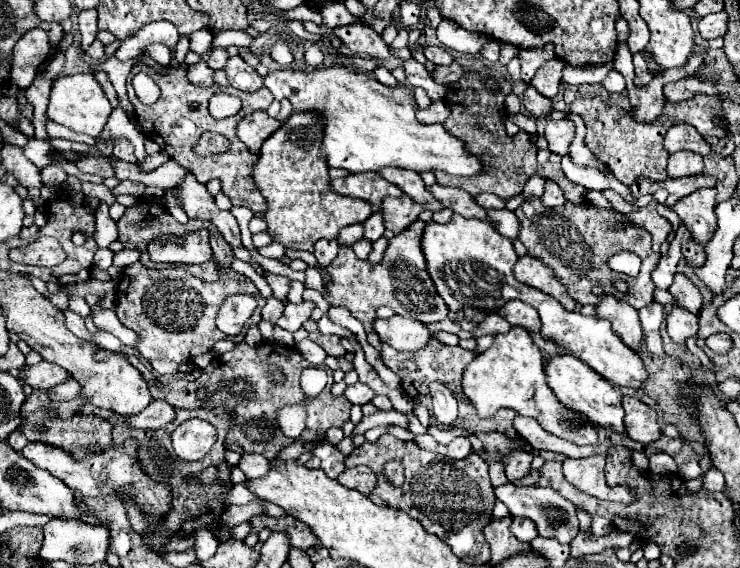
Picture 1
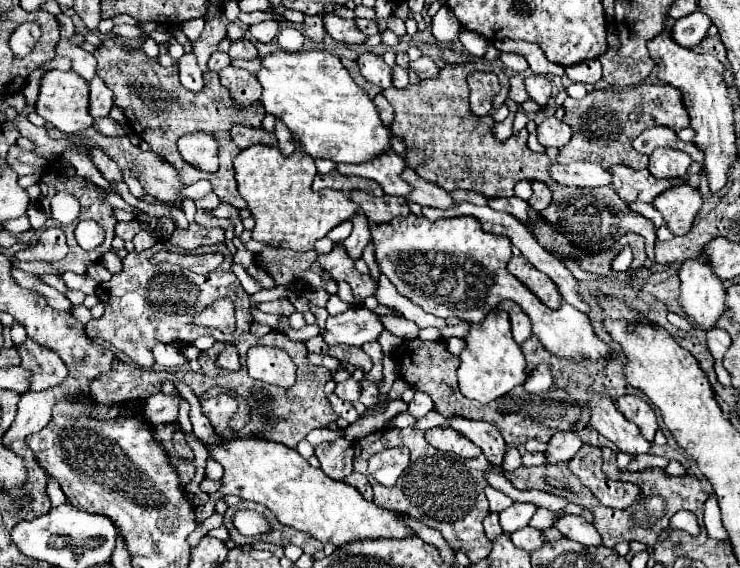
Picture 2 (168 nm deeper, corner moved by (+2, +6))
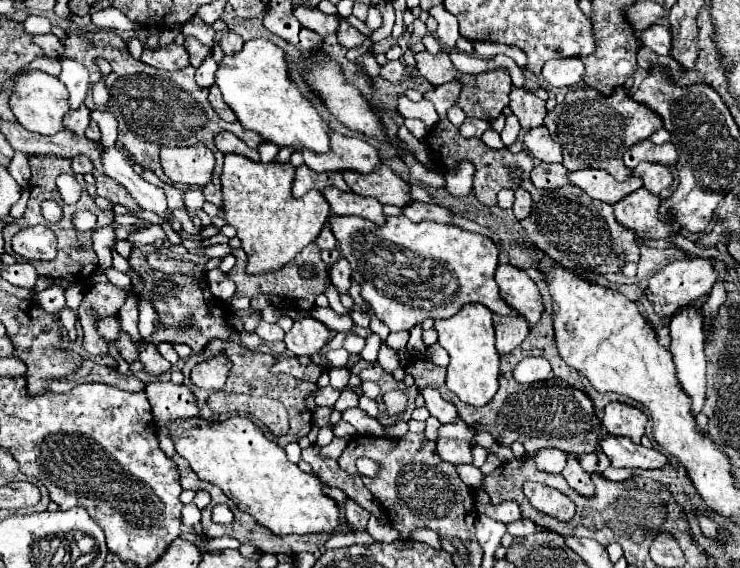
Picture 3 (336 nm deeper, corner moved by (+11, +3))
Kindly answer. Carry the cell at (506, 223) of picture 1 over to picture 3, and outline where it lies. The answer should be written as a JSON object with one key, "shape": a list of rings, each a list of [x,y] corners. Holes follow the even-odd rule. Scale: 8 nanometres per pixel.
{"shape":[[[411,201],[409,205],[405,205],[403,215],[411,221],[437,221],[437,223],[451,223],[453,213],[435,205],[435,203],[423,203],[423,201]]]}

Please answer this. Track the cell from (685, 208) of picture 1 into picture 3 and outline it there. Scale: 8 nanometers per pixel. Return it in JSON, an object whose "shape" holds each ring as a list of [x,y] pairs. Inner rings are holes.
{"shape":[[[637,189],[613,205],[619,225],[631,229],[637,239],[663,239],[675,231],[675,225],[657,217],[659,197],[651,197],[647,189]]]}

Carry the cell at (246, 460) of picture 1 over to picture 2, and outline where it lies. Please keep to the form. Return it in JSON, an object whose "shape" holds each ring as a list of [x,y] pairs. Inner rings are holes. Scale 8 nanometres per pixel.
{"shape":[[[174,384],[176,388],[178,388],[178,392],[190,402],[190,420],[192,420],[192,426],[194,426],[194,434],[198,436],[198,440],[202,440],[202,442],[212,442],[212,444],[222,444],[222,438],[214,432],[214,428],[212,428],[212,424],[208,422],[208,418],[202,414],[202,410],[200,410],[200,402],[198,402],[198,398],[192,394],[192,390],[188,388],[188,386],[184,386],[184,384]]]}

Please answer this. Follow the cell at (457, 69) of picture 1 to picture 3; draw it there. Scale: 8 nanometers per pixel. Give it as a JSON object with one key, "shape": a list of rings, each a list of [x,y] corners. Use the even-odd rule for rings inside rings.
{"shape":[[[387,61],[379,69],[379,77],[387,79],[387,81],[393,81],[393,83],[405,81],[407,79],[407,67],[401,65],[401,61]]]}

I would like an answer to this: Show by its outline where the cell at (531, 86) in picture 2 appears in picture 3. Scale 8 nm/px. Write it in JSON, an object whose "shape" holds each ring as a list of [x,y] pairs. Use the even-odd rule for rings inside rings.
{"shape":[[[525,87],[523,89],[513,89],[511,91],[511,103],[509,103],[513,115],[519,119],[523,129],[533,129],[543,125],[543,117],[547,115],[545,101],[529,93]]]}

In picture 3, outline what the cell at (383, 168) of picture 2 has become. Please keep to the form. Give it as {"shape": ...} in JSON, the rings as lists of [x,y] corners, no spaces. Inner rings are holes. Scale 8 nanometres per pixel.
{"shape":[[[329,133],[329,145],[331,145],[329,153],[323,155],[311,153],[311,149],[303,149],[305,165],[317,173],[345,171],[345,169],[369,173],[381,163],[377,151],[363,139]]]}

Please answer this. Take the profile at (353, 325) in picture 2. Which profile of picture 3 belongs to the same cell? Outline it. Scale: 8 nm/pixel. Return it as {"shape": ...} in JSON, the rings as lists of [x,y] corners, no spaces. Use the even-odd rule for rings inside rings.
{"shape":[[[301,319],[295,321],[291,331],[285,333],[285,345],[295,355],[313,355],[317,353],[329,337],[329,329],[321,325],[317,319]]]}

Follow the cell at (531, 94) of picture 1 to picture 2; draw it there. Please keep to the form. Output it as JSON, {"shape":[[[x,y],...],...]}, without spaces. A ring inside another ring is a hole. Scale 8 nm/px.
{"shape":[[[516,74],[516,76],[510,78],[510,98],[516,104],[522,104],[522,102],[530,100],[530,96],[526,94],[526,86],[524,86],[524,76],[522,74]]]}

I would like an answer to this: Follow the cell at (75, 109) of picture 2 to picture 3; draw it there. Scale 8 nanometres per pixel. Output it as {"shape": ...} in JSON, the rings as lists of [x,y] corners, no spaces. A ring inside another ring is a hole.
{"shape":[[[21,69],[15,73],[9,105],[17,123],[23,125],[27,131],[33,131],[39,135],[55,135],[63,129],[61,121],[63,121],[63,115],[69,111],[67,97],[69,97],[67,87],[57,77],[35,69]]]}

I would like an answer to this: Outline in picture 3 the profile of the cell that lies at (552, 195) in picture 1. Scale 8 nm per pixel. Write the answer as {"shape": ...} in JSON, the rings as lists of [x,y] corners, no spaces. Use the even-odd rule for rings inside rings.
{"shape":[[[517,189],[515,191],[515,203],[513,203],[513,215],[515,219],[525,219],[531,211],[531,197],[525,189]]]}

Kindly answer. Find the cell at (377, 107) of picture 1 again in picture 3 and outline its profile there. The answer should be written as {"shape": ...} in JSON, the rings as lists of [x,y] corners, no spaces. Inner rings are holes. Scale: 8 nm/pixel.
{"shape":[[[251,39],[245,41],[241,51],[235,51],[231,55],[225,55],[217,73],[215,73],[215,85],[221,89],[223,93],[223,101],[229,105],[229,109],[237,115],[239,123],[245,129],[257,131],[261,137],[265,137],[267,141],[279,145],[279,147],[293,147],[297,151],[301,149],[311,149],[315,153],[327,153],[329,151],[329,125],[319,117],[319,113],[315,111],[313,103],[309,99],[303,99],[303,95],[299,93],[297,85],[293,81],[289,81],[287,75],[287,65],[283,61],[285,53],[273,45],[271,41],[265,39]]]}

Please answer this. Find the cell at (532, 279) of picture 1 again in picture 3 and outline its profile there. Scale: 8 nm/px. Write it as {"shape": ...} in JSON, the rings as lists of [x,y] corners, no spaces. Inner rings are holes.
{"shape":[[[501,263],[497,267],[495,281],[499,285],[499,293],[503,301],[511,309],[515,309],[521,317],[525,317],[529,327],[535,327],[543,313],[543,303],[533,279],[525,271],[509,263]]]}

